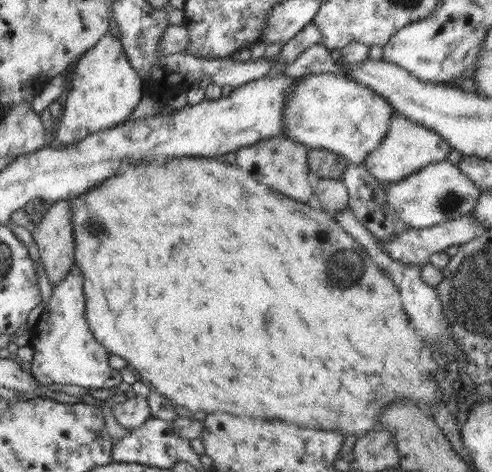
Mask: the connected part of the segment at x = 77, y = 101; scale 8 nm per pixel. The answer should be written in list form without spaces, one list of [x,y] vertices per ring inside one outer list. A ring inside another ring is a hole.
[[[110,32],[92,50],[82,54],[67,76],[68,85],[62,98],[64,110],[54,136],[55,144],[60,146],[77,143],[89,134],[126,122],[145,93],[141,78],[123,54],[121,40]]]

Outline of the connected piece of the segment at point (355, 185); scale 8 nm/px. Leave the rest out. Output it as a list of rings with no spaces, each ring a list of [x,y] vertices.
[[[346,164],[346,168],[341,176],[341,181],[345,184],[349,192],[349,209],[354,216],[367,228],[374,238],[377,240],[392,240],[395,236],[406,232],[409,226],[396,216],[396,213],[388,206],[387,203],[387,186],[389,183],[382,182],[380,179],[374,178],[364,166]]]

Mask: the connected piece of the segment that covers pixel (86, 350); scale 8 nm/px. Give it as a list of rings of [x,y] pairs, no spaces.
[[[74,264],[56,286],[46,306],[35,314],[29,345],[34,349],[28,369],[43,386],[51,383],[76,384],[82,388],[114,388],[122,382],[120,371],[108,365],[111,355],[95,338],[85,319],[86,297],[80,269]]]

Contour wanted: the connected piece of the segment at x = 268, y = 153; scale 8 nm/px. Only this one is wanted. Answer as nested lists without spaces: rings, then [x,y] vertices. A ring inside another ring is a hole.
[[[278,135],[255,143],[252,146],[238,149],[236,153],[236,166],[248,170],[252,176],[261,183],[285,194],[298,202],[313,203],[315,194],[307,181],[309,164],[307,161],[308,148],[291,138]]]

